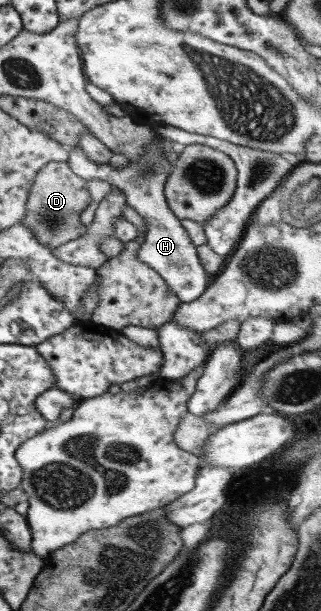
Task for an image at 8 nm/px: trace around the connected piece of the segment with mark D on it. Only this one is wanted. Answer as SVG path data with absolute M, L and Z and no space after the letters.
M66 161L46 164L38 172L29 192L25 206L26 215L21 223L32 228L36 240L46 245L48 249L56 249L66 245L66 242L87 236L87 227L80 221L82 211L93 200L86 183L80 176L74 174Z

